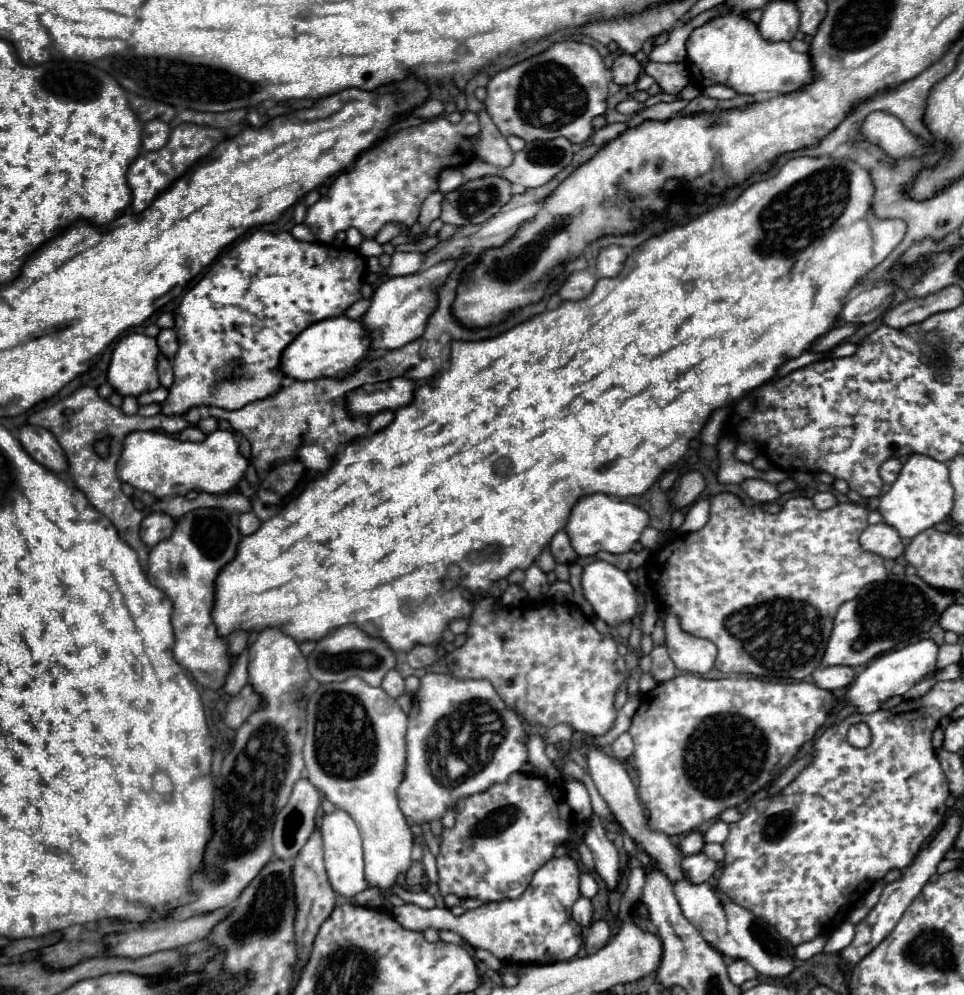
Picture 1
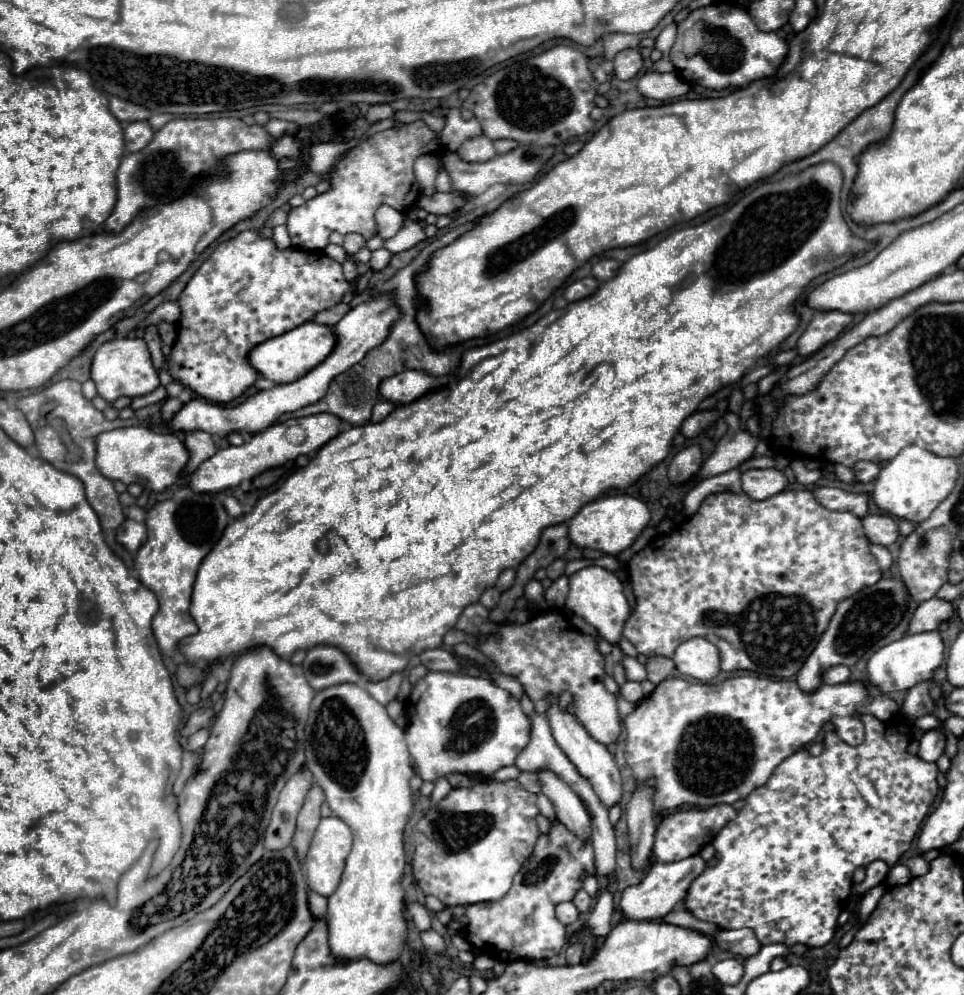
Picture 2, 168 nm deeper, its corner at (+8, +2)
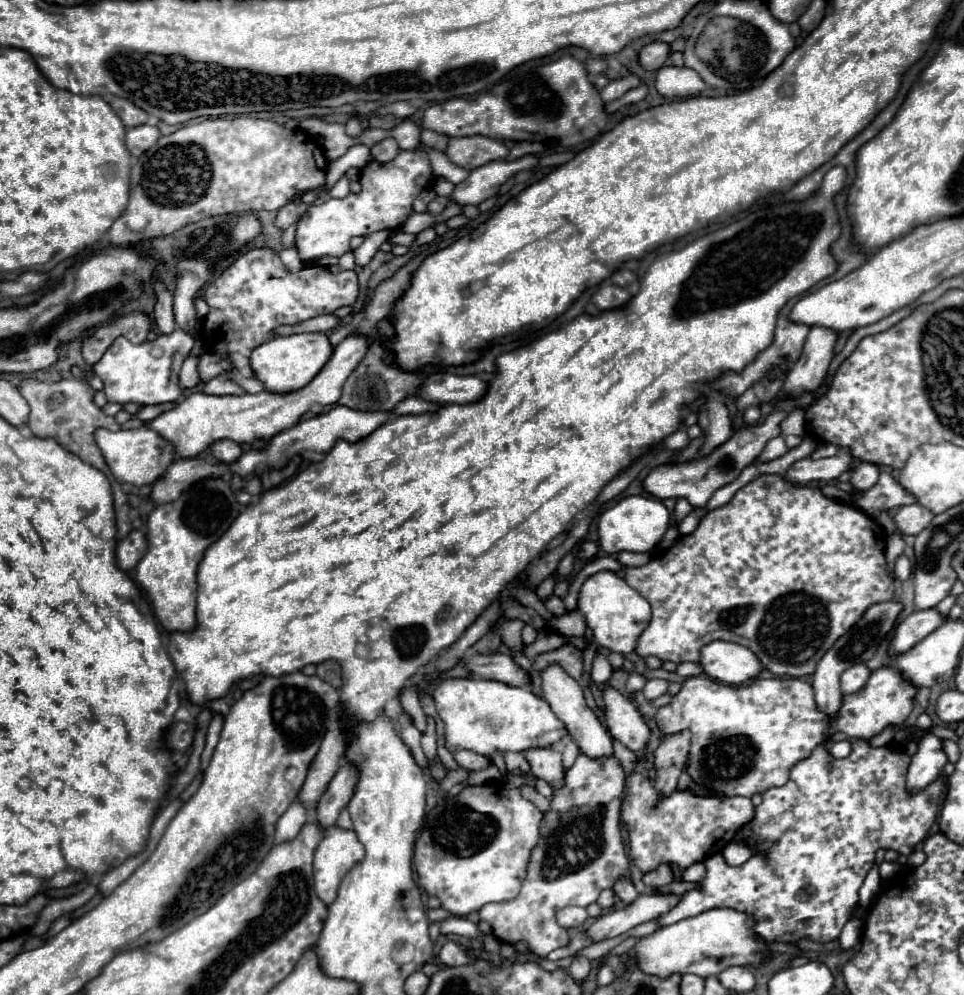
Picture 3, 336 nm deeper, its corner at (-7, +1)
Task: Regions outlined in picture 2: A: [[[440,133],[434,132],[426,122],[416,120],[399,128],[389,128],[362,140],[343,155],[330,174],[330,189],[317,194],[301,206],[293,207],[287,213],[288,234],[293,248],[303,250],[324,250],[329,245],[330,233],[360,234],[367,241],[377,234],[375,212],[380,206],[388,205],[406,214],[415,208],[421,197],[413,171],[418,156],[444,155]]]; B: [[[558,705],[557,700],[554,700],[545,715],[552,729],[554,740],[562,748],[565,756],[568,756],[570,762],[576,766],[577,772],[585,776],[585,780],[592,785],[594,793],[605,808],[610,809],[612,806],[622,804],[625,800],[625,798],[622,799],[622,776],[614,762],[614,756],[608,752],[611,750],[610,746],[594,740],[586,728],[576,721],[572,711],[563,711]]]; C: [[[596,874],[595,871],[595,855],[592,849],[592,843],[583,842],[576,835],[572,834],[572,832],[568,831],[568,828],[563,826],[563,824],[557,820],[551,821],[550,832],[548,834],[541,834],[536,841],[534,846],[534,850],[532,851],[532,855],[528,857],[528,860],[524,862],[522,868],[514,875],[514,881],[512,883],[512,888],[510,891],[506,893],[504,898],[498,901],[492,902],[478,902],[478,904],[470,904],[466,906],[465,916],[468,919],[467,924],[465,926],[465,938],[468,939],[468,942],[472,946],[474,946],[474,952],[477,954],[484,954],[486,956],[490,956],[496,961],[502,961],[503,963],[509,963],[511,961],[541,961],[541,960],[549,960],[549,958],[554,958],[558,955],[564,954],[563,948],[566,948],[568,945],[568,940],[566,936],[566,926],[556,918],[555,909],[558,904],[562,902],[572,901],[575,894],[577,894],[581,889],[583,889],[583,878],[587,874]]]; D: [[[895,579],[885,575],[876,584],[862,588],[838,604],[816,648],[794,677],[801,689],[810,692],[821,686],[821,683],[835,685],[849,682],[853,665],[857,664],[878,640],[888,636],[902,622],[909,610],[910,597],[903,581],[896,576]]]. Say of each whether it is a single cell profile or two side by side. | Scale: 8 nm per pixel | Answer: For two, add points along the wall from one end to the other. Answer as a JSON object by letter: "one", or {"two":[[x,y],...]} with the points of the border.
{"A":"one","B":"one","C":"one","D":{"two":[[850,668],[846,664],[832,665],[820,675],[821,682]]}}

